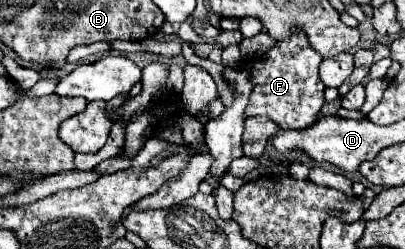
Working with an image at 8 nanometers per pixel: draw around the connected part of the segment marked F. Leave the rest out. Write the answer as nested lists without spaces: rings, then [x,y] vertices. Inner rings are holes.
[[[292,30],[290,38],[276,40],[276,44],[256,60],[246,62],[246,70],[254,80],[254,90],[246,108],[246,116],[266,114],[280,128],[302,130],[316,122],[320,108],[324,104],[324,84],[318,76],[318,66],[322,56],[308,44],[302,30]]]

